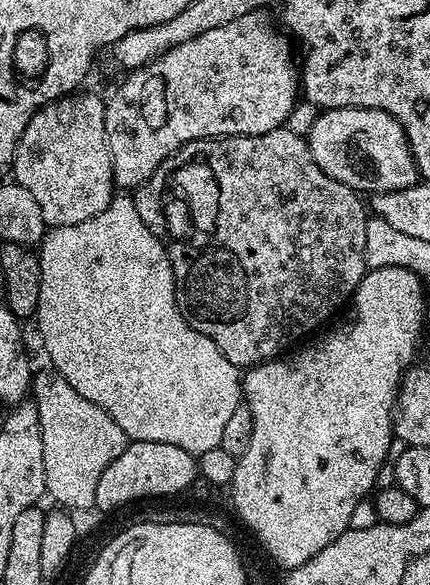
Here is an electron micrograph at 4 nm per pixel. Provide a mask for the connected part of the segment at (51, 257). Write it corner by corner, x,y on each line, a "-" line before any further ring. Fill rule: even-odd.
121,194
111,201
107,210
95,214
95,218
87,218
87,222
75,222
71,226
49,228
39,245
41,258
41,281
39,282
39,306
35,317
35,325
41,331
41,340
45,343
45,352
49,355
48,363
53,371
63,374
71,386
75,386
78,394
83,394
90,402
95,402
99,410
107,410
111,418
115,418
119,430
130,441
142,440
143,442
167,442
179,446
183,450
200,454
220,448
223,438
223,426
235,414
237,408
243,404
243,372
231,362
215,346
209,336
199,334
199,330
187,322
185,313
177,305
177,283
173,277
173,267
169,261
166,245
160,236
151,227
150,221
141,217
141,212
128,200
128,195

